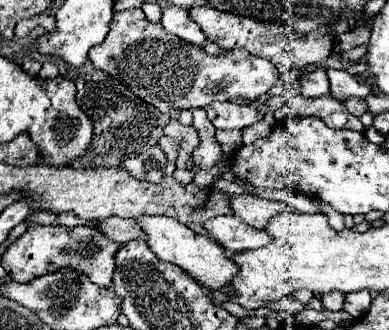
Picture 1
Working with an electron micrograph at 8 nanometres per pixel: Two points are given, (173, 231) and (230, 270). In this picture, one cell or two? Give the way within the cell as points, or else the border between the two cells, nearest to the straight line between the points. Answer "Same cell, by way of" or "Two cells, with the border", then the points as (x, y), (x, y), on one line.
Same cell, by way of (192, 260)

